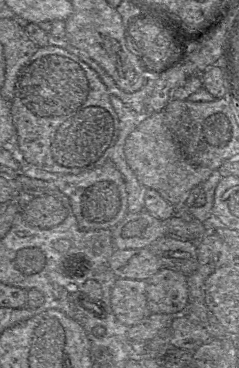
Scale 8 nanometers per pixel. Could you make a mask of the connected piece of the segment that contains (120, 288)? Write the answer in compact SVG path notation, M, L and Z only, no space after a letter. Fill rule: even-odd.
M118 278L111 290L110 303L116 318L132 327L151 313L146 299L146 281Z

